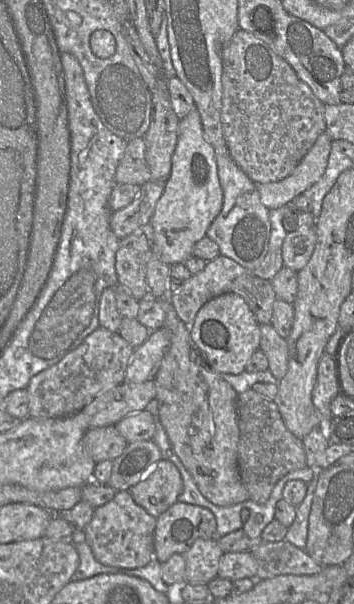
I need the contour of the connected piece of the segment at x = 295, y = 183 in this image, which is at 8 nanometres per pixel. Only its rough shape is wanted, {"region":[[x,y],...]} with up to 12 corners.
{"region":[[323,131],[289,176],[256,183],[262,204],[278,209],[315,184],[332,141]]}

